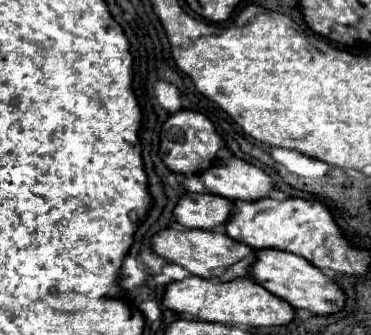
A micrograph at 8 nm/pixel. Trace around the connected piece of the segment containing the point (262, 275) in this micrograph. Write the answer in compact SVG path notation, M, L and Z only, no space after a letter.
M257 249L257 263L251 269L251 279L263 285L267 291L277 295L279 299L291 303L297 309L309 309L315 315L333 315L339 313L345 307L345 293L341 285L321 273L317 267L313 267L309 261L293 255L293 253L281 253L277 249Z

